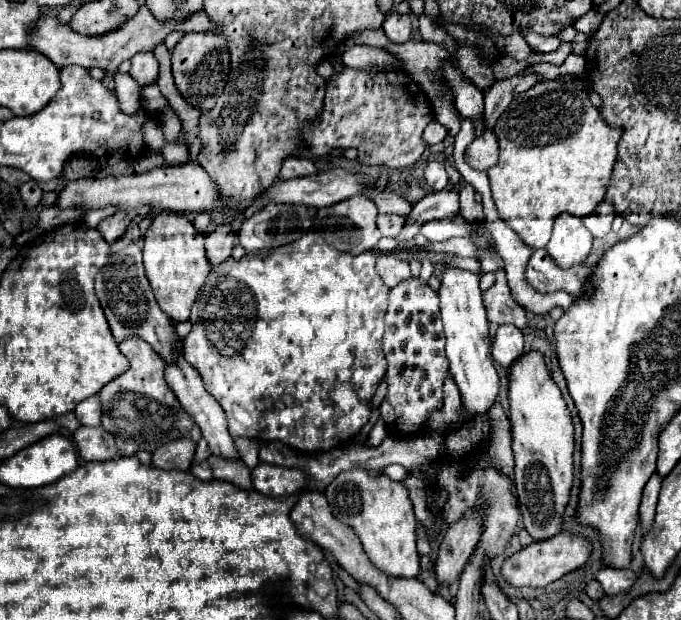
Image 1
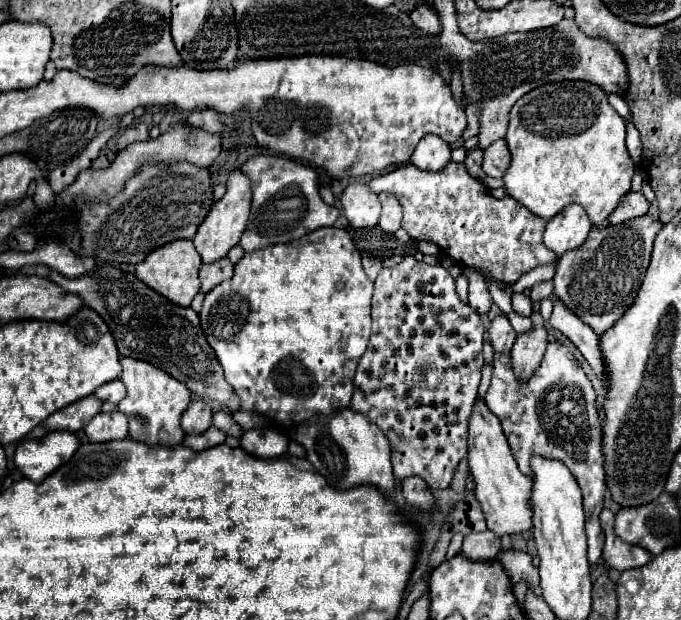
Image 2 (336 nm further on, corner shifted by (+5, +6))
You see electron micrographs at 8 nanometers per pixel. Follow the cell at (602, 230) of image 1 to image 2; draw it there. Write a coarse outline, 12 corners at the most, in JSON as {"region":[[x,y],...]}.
{"region":[[631,191],[609,215],[613,225],[649,211],[645,195]]}

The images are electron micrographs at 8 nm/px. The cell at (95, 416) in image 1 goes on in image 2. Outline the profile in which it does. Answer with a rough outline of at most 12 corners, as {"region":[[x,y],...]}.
{"region":[[121,379],[95,391],[97,399],[117,403],[127,395]]}

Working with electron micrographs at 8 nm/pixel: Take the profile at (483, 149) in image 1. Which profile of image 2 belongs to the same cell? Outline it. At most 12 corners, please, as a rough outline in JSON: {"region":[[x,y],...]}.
{"region":[[501,139],[485,149],[483,171],[503,177],[511,153]]}

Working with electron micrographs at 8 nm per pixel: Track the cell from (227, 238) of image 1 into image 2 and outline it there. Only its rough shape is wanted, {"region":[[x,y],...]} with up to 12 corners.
{"region":[[227,257],[201,265],[201,291],[231,279],[233,263]]}

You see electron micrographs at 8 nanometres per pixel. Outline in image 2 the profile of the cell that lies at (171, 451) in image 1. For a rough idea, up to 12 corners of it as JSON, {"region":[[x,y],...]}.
{"region":[[191,401],[181,417],[183,431],[201,433],[211,427],[211,405]]}

